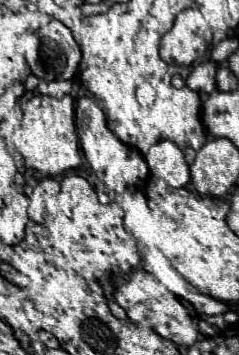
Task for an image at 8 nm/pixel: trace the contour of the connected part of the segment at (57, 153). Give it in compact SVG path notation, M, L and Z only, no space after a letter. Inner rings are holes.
M33 95L31 99L31 123L25 129L25 141L29 153L19 153L27 169L37 169L47 177L73 173L81 167L81 149L75 125L75 103L69 95L53 99L47 95Z

